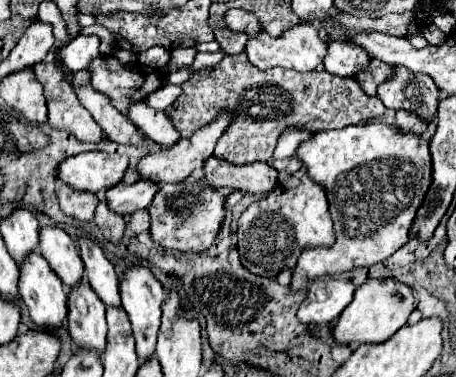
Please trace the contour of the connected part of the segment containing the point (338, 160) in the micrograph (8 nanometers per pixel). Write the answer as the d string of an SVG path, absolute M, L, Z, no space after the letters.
M366 122L340 130L314 132L306 142L300 142L294 156L304 164L312 182L326 190L336 242L332 248L304 250L300 254L292 272L292 292L308 288L312 280L326 274L336 276L382 262L408 242L410 224L432 182L426 140L402 134L394 126Z

